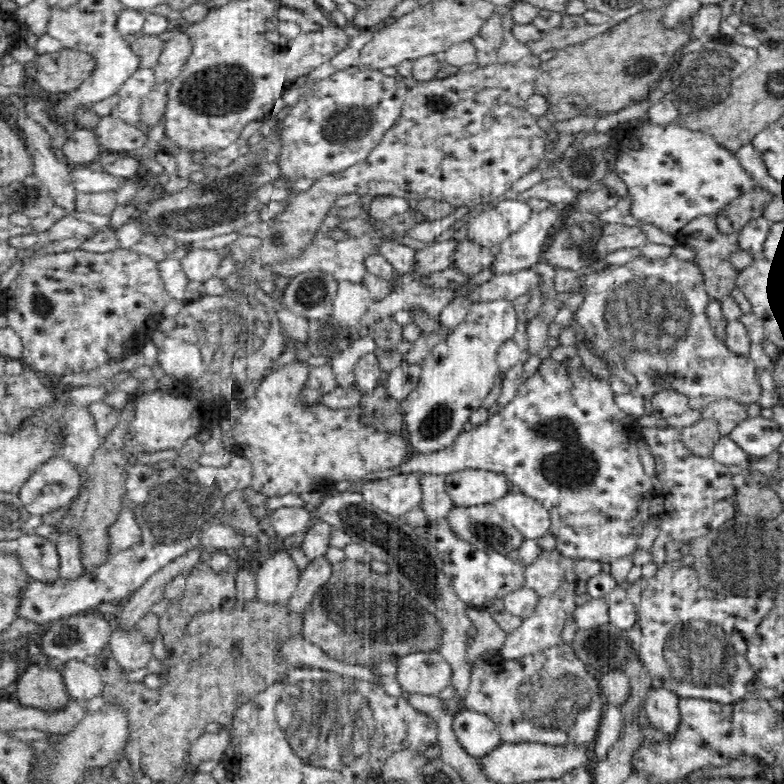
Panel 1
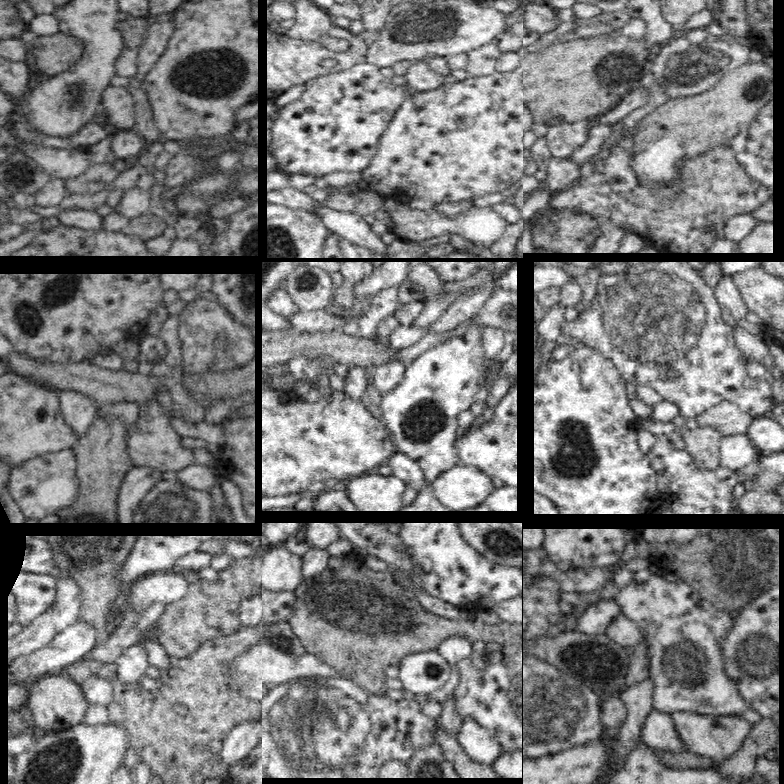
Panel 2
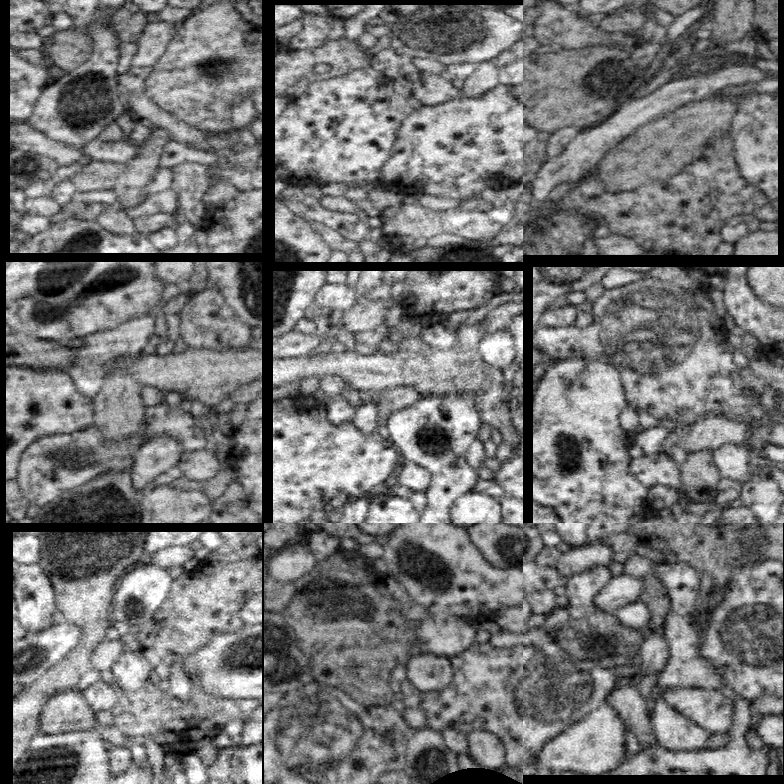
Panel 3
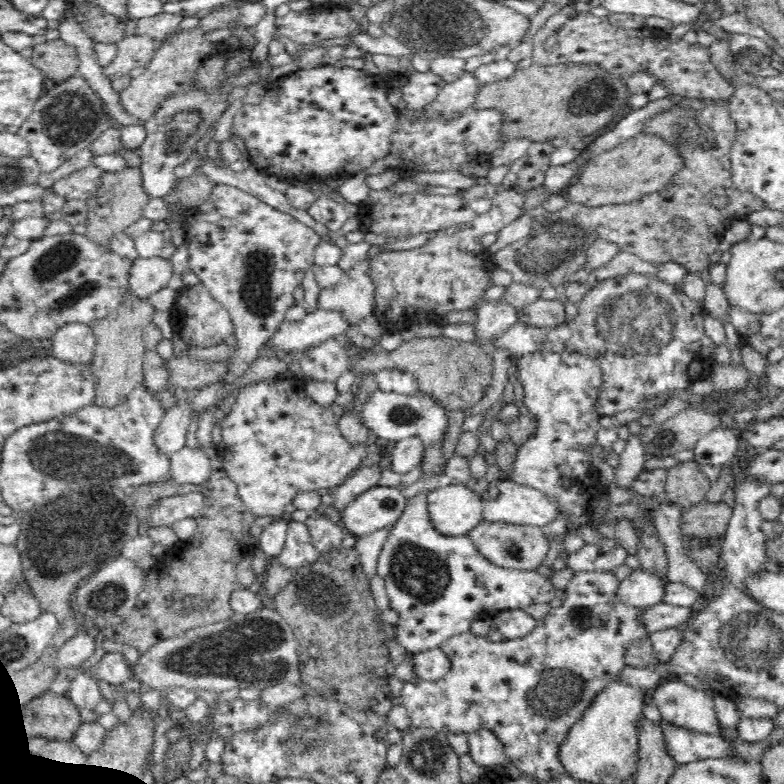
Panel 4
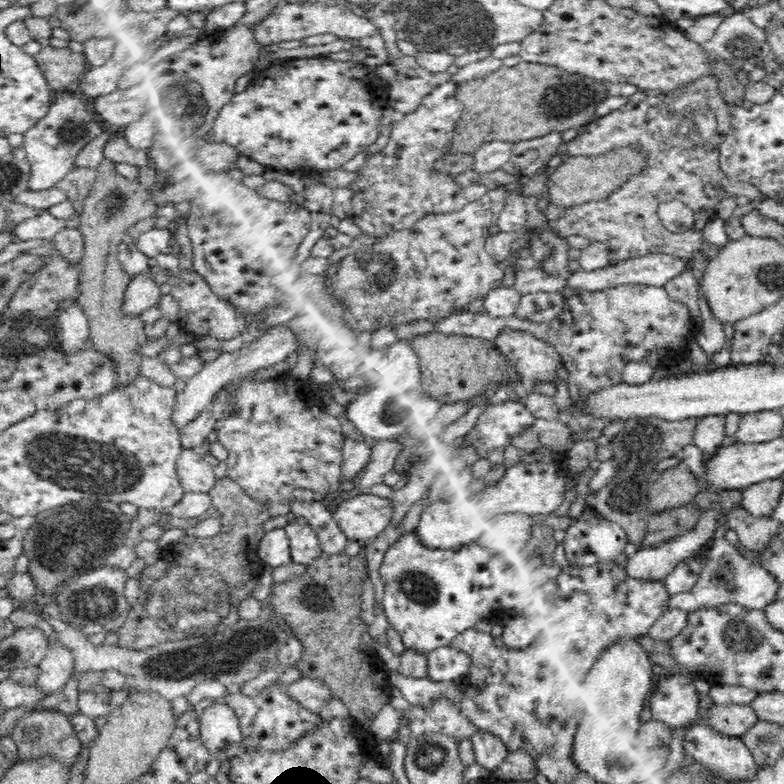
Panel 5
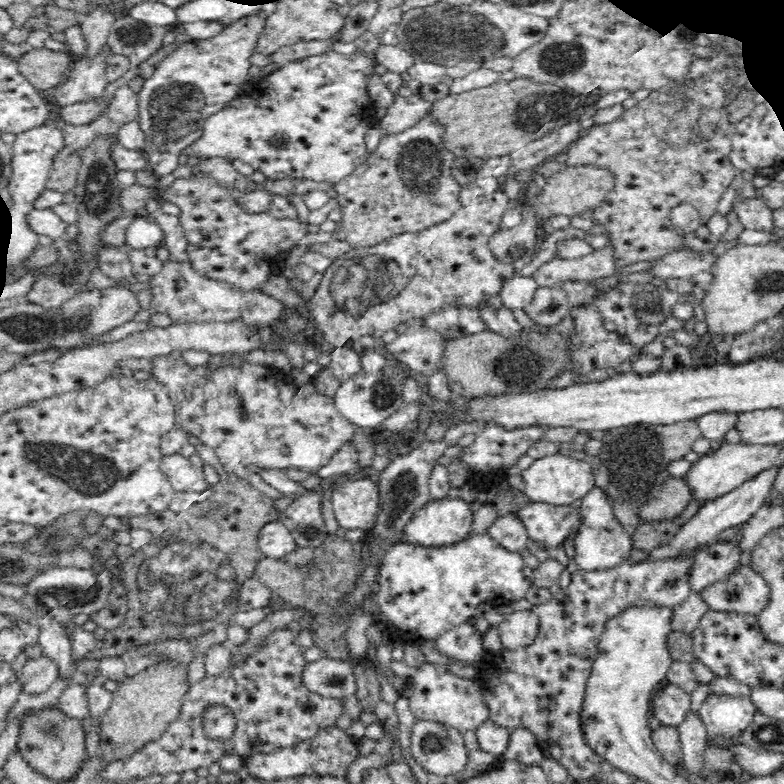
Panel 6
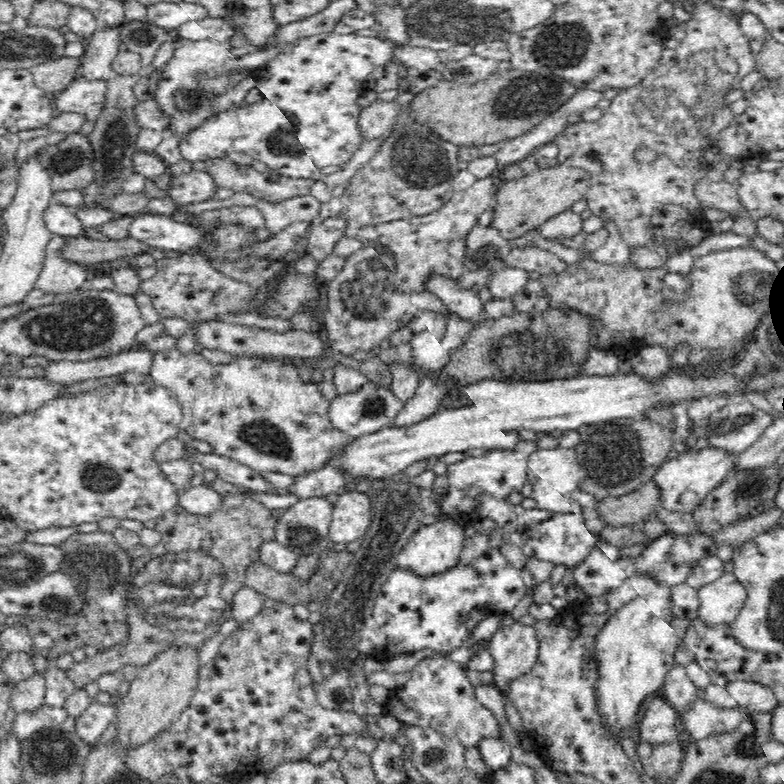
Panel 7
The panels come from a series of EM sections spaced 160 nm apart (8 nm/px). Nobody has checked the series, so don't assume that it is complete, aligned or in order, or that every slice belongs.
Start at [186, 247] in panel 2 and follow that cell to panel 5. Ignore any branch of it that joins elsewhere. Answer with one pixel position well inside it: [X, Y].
[143, 294]

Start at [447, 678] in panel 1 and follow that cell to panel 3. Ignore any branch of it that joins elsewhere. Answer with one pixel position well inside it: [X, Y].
[426, 672]

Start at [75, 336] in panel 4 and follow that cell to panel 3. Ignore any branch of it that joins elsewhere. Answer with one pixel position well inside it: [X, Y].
[94, 351]

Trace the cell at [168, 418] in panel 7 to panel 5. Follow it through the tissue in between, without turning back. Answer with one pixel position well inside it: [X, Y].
[123, 448]

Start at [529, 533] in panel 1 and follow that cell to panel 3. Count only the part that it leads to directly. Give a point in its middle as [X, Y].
[542, 521]

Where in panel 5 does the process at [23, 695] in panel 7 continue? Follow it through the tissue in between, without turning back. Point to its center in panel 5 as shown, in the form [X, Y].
[54, 671]

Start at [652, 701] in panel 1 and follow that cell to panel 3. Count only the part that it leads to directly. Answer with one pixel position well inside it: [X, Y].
[674, 732]

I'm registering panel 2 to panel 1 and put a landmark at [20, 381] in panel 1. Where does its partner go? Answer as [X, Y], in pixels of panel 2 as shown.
[16, 383]

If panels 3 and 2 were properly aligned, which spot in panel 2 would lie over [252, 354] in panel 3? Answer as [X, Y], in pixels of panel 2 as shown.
[241, 366]

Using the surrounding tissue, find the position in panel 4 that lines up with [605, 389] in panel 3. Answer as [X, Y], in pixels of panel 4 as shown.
[595, 384]

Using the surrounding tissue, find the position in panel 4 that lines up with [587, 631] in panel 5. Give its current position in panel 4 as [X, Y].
[591, 636]

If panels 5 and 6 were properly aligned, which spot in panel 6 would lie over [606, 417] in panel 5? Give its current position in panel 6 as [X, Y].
[616, 417]

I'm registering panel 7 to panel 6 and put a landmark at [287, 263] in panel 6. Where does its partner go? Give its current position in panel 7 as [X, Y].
[299, 265]

